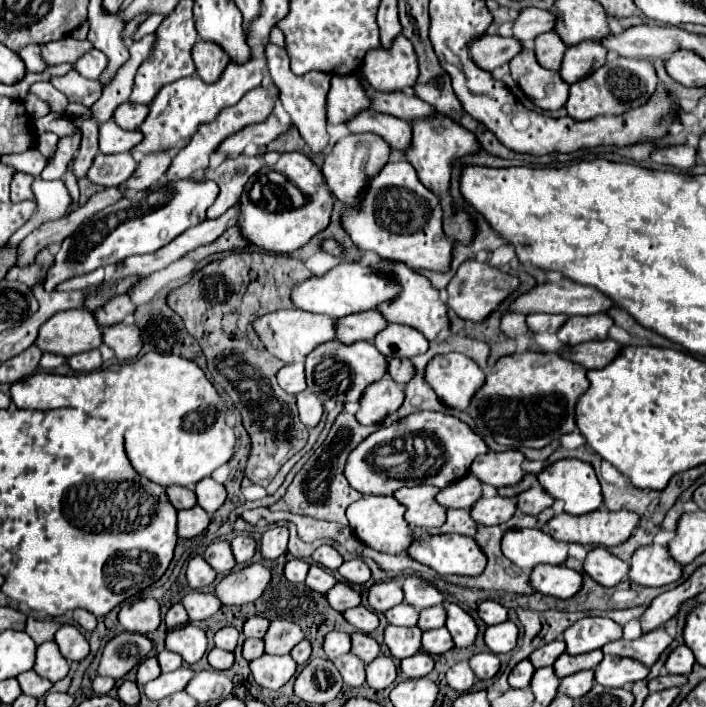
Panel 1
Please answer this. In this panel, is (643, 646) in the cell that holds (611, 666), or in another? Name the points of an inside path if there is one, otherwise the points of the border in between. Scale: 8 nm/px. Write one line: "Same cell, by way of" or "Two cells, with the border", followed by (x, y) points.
Two cells, with the border (605, 654), (609, 656), (636, 659), (636, 661), (640, 661), (640, 663), (643, 663), (644, 665), (646, 665), (646, 667), (650, 668)

